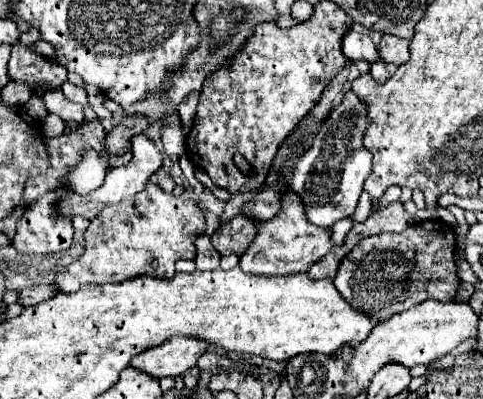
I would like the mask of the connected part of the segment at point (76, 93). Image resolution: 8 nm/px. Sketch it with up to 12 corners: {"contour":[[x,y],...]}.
{"contour":[[66,83],[62,87],[68,101],[82,107],[90,105],[82,87]]}

